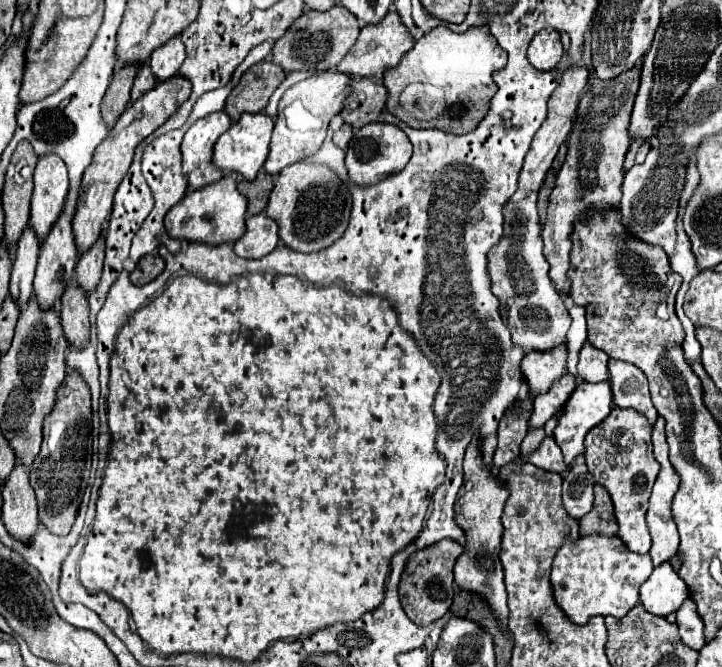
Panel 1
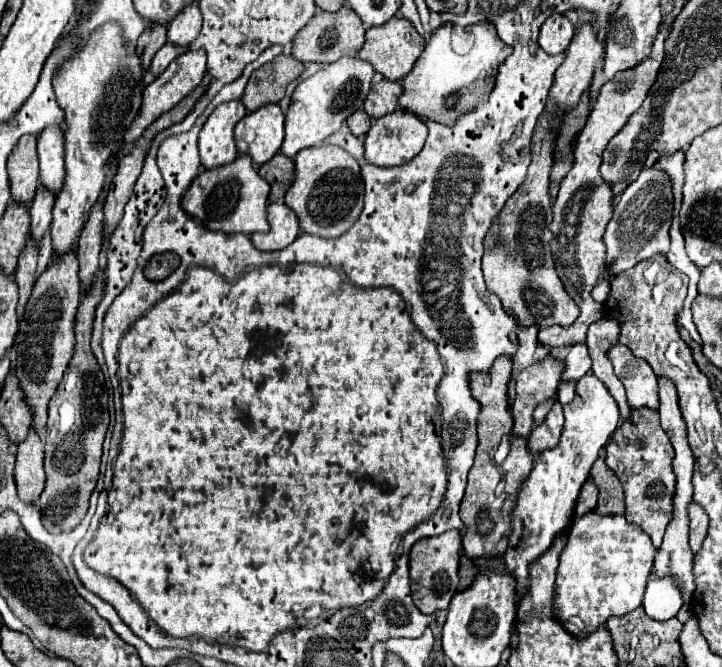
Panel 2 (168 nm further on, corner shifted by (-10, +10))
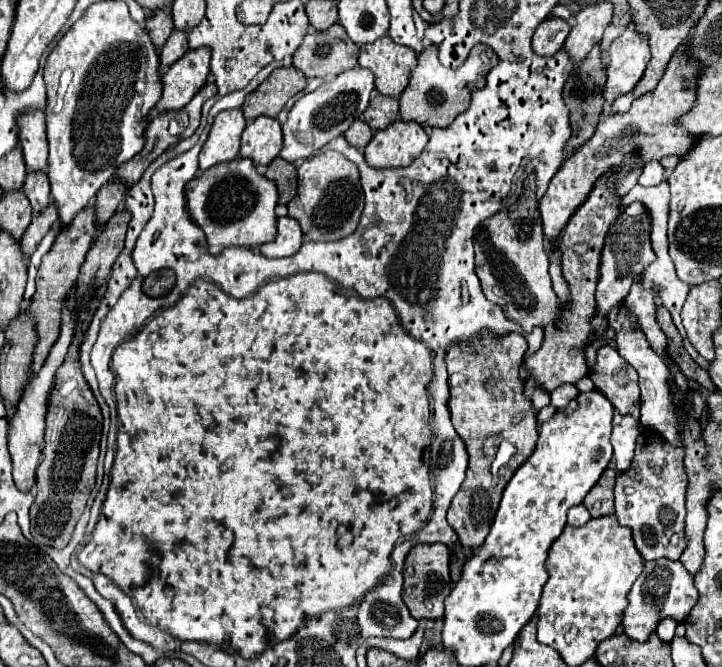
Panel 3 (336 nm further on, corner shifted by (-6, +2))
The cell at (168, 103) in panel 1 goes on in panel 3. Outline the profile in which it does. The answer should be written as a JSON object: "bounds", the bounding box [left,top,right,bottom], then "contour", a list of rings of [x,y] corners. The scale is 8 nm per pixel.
{"bounds":[154,48,210,112],"contour":[[[198,48],[184,54],[162,76],[162,96],[154,106],[156,112],[184,108],[192,96],[206,84],[210,72],[210,50]]]}

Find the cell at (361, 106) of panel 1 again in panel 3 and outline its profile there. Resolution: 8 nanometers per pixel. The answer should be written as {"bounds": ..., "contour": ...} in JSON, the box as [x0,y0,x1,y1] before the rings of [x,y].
{"bounds":[364,94,398,132],"contour":[[[374,94],[364,112],[366,124],[376,132],[398,120],[398,100],[382,94]]]}

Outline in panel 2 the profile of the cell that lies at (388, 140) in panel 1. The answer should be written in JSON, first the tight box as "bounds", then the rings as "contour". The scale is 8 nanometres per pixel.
{"bounds":[366,110,428,166],"contour":[[[394,110],[378,120],[372,122],[372,128],[366,134],[366,160],[376,166],[400,166],[412,160],[416,154],[420,154],[424,142],[428,136],[426,124],[408,110]]]}

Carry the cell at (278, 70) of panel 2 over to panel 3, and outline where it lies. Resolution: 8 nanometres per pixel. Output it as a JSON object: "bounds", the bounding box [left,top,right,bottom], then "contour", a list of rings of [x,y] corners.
{"bounds":[242,68,306,122],"contour":[[[276,68],[266,82],[262,82],[254,92],[250,92],[250,96],[246,96],[246,104],[242,106],[246,122],[252,122],[258,116],[276,118],[288,98],[304,88],[306,76],[298,68]]]}

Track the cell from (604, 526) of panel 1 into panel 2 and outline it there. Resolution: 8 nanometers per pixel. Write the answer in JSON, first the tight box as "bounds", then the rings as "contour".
{"bounds":[590,456,624,514],"contour":[[[600,456],[594,462],[590,478],[594,480],[594,484],[596,484],[598,492],[600,492],[596,512],[600,512],[600,514],[624,514],[624,492],[622,492],[620,480],[606,466],[604,456]]]}

